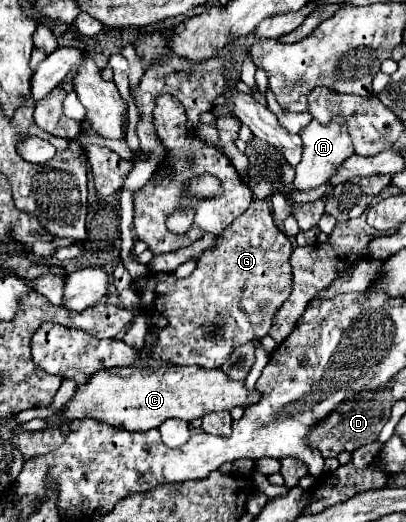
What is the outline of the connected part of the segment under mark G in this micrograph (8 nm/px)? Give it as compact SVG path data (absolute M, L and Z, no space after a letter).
M253 200L253 206L249 206L241 218L235 218L233 224L221 232L217 246L201 256L195 272L189 278L175 278L173 274L149 274L147 278L133 282L131 286L141 294L141 302L145 304L149 298L151 308L163 314L169 322L163 330L159 330L157 344L151 348L153 356L181 366L197 364L203 368L219 368L229 360L229 354L235 348L247 344L253 338L267 336L275 312L291 294L291 250L289 238L273 222L269 202Z

